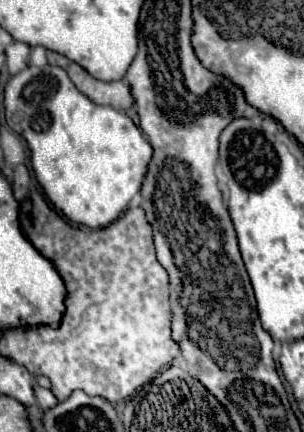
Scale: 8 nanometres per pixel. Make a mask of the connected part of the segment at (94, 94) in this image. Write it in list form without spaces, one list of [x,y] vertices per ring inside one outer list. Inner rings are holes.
[[[48,50],[46,58],[52,66],[60,66],[68,72],[70,80],[76,84],[76,88],[86,94],[90,100],[94,100],[96,104],[104,104],[104,106],[112,106],[118,110],[128,110],[130,106],[134,106],[134,100],[130,96],[130,88],[128,84],[124,84],[124,80],[118,82],[102,82],[96,80],[94,76],[90,76],[80,64],[72,62],[70,58]]]

